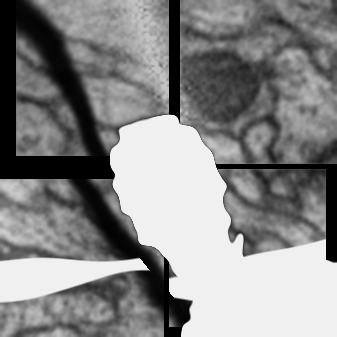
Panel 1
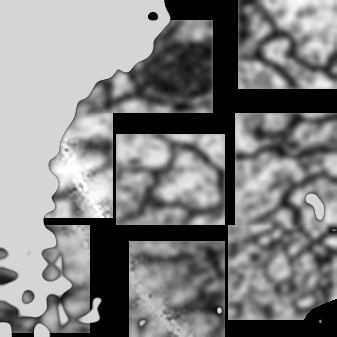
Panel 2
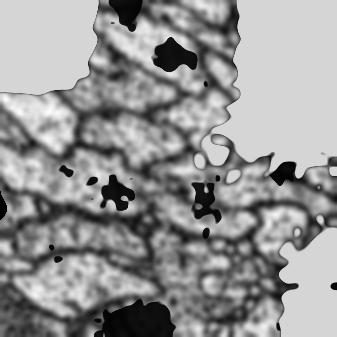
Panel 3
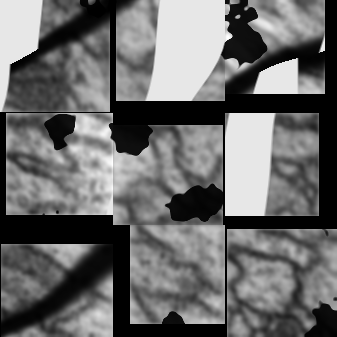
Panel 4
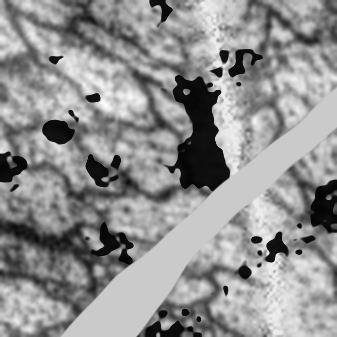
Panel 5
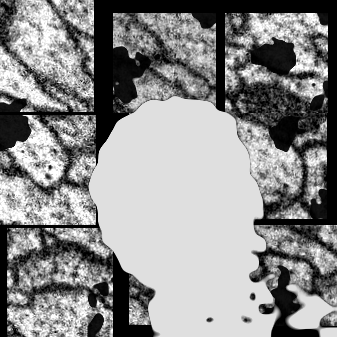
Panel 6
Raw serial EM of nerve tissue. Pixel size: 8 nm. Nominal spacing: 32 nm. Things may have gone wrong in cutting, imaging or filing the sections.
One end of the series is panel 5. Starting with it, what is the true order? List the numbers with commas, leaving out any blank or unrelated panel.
5, 4, 6, 3, 1, 2

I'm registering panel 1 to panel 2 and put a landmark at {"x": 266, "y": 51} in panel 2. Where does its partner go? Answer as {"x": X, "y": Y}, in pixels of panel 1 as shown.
{"x": 252, "y": 136}

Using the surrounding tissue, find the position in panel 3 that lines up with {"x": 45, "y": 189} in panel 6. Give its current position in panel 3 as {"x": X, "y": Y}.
{"x": 55, "y": 152}

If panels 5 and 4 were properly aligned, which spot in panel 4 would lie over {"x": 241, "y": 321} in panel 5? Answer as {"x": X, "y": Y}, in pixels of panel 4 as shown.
{"x": 267, "y": 298}

